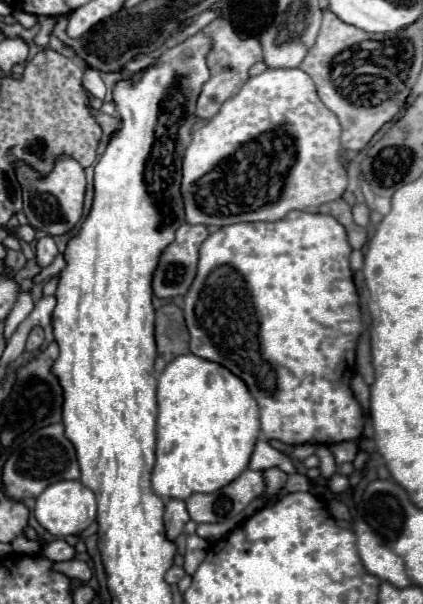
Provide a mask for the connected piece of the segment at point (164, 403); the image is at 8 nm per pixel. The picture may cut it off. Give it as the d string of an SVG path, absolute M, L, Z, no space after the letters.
M191 353L175 357L159 375L157 405L157 461L151 479L155 495L185 501L193 493L215 493L247 469L259 437L259 409L247 385L231 371Z

